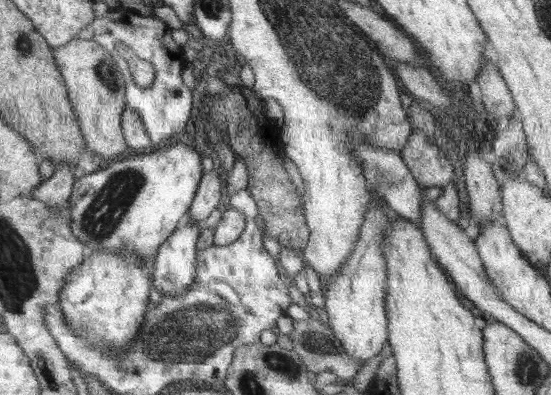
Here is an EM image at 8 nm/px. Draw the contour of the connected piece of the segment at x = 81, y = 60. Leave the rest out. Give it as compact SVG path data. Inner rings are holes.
M73 40L69 42L69 46L55 48L55 58L69 86L71 104L79 116L85 140L89 144L87 150L95 156L105 158L105 162L129 156L129 140L125 138L123 128L125 110L129 108L129 86L123 76L123 70L111 56L111 52L107 52L95 40Z

